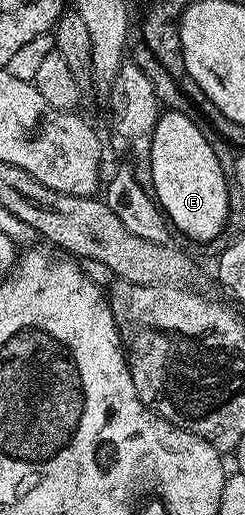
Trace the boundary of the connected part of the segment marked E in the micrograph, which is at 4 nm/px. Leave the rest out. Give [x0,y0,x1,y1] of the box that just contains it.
[149,109,229,243]

